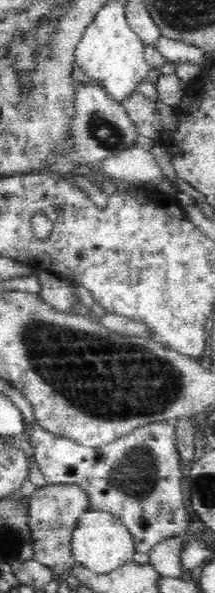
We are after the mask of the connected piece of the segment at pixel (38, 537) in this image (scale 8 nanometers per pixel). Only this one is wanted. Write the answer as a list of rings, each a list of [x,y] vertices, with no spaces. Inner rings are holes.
[[[45,482],[30,496],[29,514],[31,520],[34,555],[32,558],[52,569],[55,575],[71,572],[75,559],[70,547],[72,530],[77,518],[90,506],[90,496],[78,484],[67,482],[65,486]]]

